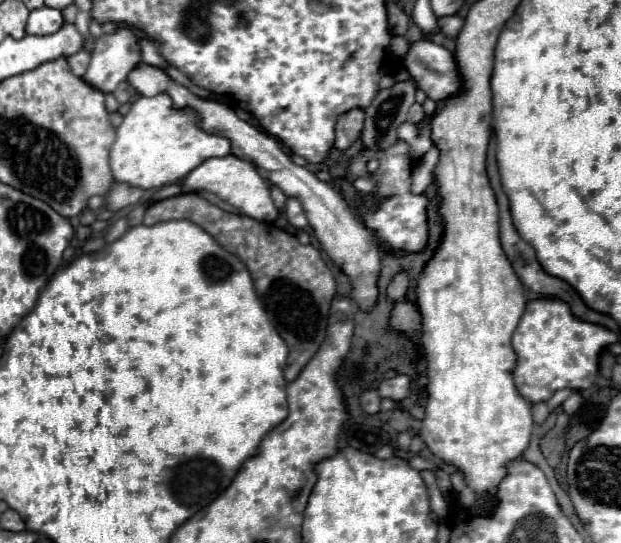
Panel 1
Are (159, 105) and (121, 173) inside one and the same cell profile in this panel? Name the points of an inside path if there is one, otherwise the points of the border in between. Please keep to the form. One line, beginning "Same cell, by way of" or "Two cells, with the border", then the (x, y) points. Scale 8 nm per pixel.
Same cell, by way of (136, 149), (122, 173)

